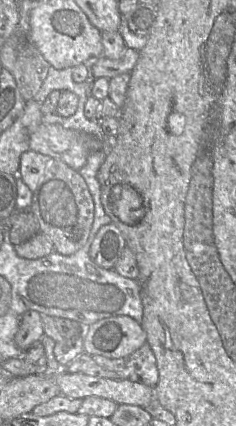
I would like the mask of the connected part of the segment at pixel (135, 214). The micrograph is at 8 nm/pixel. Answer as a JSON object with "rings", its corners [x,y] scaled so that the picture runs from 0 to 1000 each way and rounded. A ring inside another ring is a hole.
{"rings":[[[538,432],[487,434],[466,455],[487,505],[538,528],[576,528],[614,509],[614,472],[581,444]]]}

